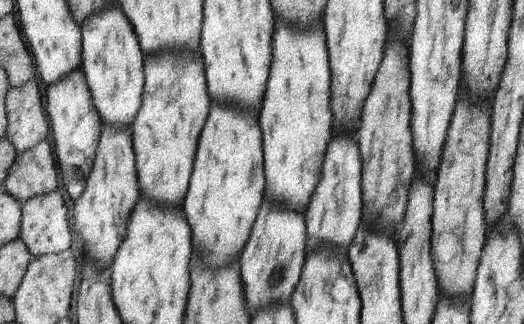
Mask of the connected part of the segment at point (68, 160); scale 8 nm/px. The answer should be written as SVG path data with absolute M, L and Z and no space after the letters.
M81 69L72 72L54 86L45 88L47 111L51 116L52 139L59 156L59 167L63 170L64 187L73 200L81 198L88 186L105 125L98 107L95 107L94 95L86 81L84 70Z

